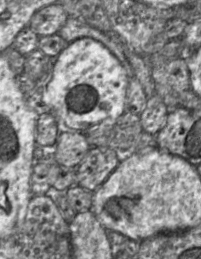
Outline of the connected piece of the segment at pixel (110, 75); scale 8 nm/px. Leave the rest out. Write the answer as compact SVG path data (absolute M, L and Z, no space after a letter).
M83 37L68 43L57 56L52 76L44 88L44 101L56 119L61 119L71 131L84 132L107 119L117 119L125 113L129 77L118 58L101 42Z

